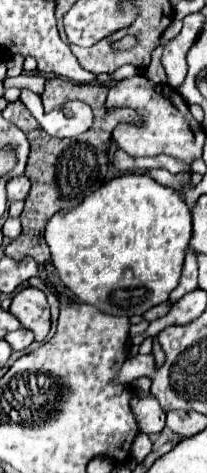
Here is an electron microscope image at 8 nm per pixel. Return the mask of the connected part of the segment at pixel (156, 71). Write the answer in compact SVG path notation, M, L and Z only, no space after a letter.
M156 48L156 50L152 52L150 64L148 64L146 70L144 70L144 76L146 76L148 80L152 80L154 84L166 84L166 72L164 72L164 68L162 68L162 64L160 64L160 56L162 56L162 48Z

